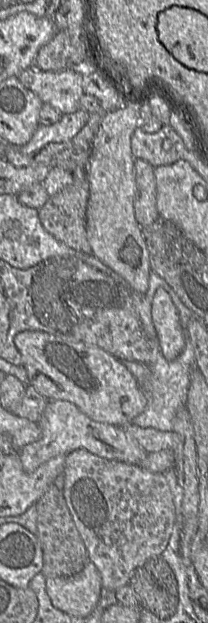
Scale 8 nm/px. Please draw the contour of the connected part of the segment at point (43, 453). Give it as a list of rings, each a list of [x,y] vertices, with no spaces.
[[[48,400],[48,404],[37,422],[41,428],[41,438],[16,451],[25,472],[34,472],[40,465],[59,455],[67,455],[76,449],[85,449],[90,453],[108,460],[117,460],[139,465],[146,457],[135,440],[126,432],[124,426],[116,426],[94,421],[65,400]]]

